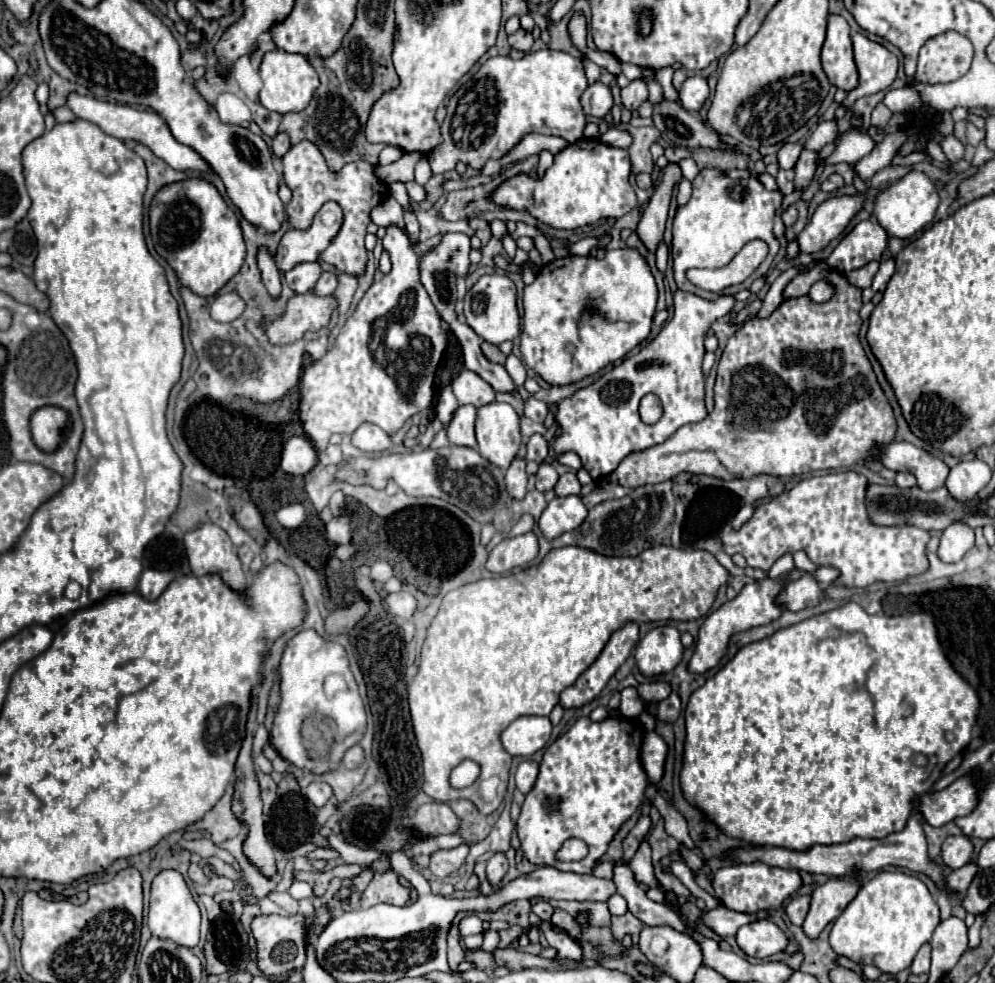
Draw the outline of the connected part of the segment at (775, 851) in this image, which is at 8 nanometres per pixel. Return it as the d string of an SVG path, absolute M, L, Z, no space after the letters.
M913 811L907 827L899 833L887 835L883 839L853 839L849 843L841 845L813 845L807 851L789 851L783 847L757 847L757 849L737 849L735 855L743 863L753 863L753 861L763 861L775 867L785 867L785 869L797 869L805 873L821 873L829 877L847 877L847 875L861 875L867 871L879 871L885 865L897 865L897 867L907 867L915 873L927 873L939 889L943 889L943 871L939 865L935 865L929 855L927 855L927 841L921 829L923 815L921 811Z

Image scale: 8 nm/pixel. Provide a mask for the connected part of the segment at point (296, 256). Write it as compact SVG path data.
M327 201L315 215L313 225L305 231L289 229L273 255L277 269L287 273L295 265L305 261L317 261L317 255L331 243L333 235L341 229L341 207L335 201Z

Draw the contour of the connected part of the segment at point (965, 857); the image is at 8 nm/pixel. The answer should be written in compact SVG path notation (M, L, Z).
M965 835L959 837L947 837L941 845L941 857L943 863L949 869L959 869L963 865L967 865L971 861L971 853L973 853L973 845Z

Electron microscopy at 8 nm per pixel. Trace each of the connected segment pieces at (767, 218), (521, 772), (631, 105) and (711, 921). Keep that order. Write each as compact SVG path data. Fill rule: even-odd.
M703 169L695 181L693 181L693 195L689 203L681 209L677 209L675 221L673 221L673 271L675 271L675 283L681 291L689 291L693 295L699 295L703 299L717 299L721 295L735 295L741 289L749 289L749 285L763 277L767 269L771 267L777 251L779 251L779 241L773 237L773 217L777 207L783 201L781 191L767 191L757 179L749 181L739 181L735 185L729 177L725 177L721 171L715 169ZM761 239L769 243L769 255L765 261L757 267L757 271L743 283L727 287L721 293L711 293L711 291L701 291L695 285L691 285L685 277L685 271L691 267L723 267L727 265L745 243Z
M527 759L523 761L519 767L517 767L517 773L515 773L515 783L517 783L517 789L527 795L531 791L531 787L535 785L535 779L537 779L537 773L539 773L539 763Z
M639 79L631 81L625 89L621 89L621 99L623 99L623 107L627 107L629 111L635 111L643 101L647 101L647 85Z
M723 905L715 907L715 909L707 909L703 913L703 923L713 929L719 937L729 937L729 935L735 935L737 929L745 923L751 923L755 919L763 919L767 917L769 911L759 911L759 913L737 913L737 911L731 911Z

